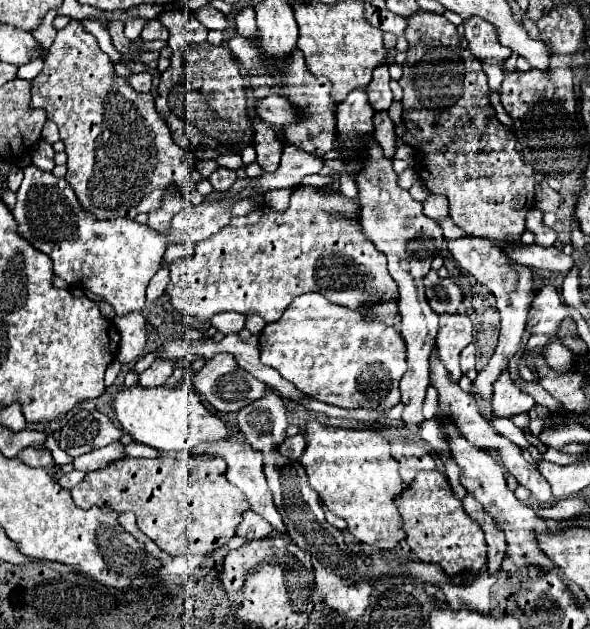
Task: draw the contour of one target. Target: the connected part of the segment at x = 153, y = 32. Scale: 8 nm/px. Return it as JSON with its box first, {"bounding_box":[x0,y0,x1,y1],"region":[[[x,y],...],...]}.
{"bounding_box":[142,19,170,41],"region":[[[152,19],[152,21],[146,23],[146,27],[144,27],[144,31],[142,31],[142,37],[144,37],[146,41],[156,41],[156,39],[166,41],[170,35],[168,35],[168,29],[166,29],[164,25],[160,25],[158,19]]]}

